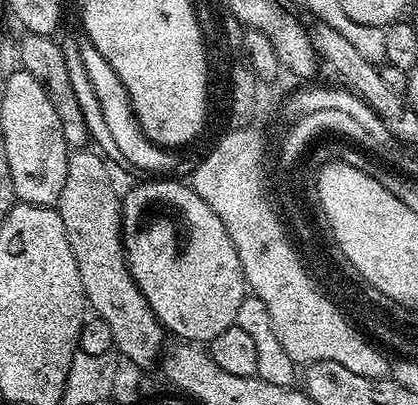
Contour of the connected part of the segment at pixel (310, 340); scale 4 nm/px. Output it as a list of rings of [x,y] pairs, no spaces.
[[[237,132],[237,135],[230,135],[229,139],[222,143],[218,151],[202,164],[202,168],[198,168],[198,173],[192,174],[188,183],[196,194],[200,194],[200,198],[204,198],[204,202],[208,202],[208,206],[212,206],[220,222],[224,222],[224,230],[228,230],[228,238],[232,238],[232,246],[236,246],[240,254],[240,266],[246,275],[249,291],[258,296],[260,302],[264,302],[264,306],[268,306],[268,318],[272,318],[272,330],[276,330],[276,338],[280,338],[280,346],[288,350],[288,358],[292,358],[298,366],[336,362],[352,370],[352,374],[360,374],[364,378],[373,380],[383,379],[390,368],[389,362],[386,361],[387,353],[373,343],[363,342],[355,332],[351,332],[350,328],[343,324],[342,318],[334,308],[310,287],[310,281],[303,276],[298,261],[294,259],[294,253],[287,248],[281,228],[275,224],[274,216],[270,214],[258,188],[258,158],[258,137],[251,132]]]

